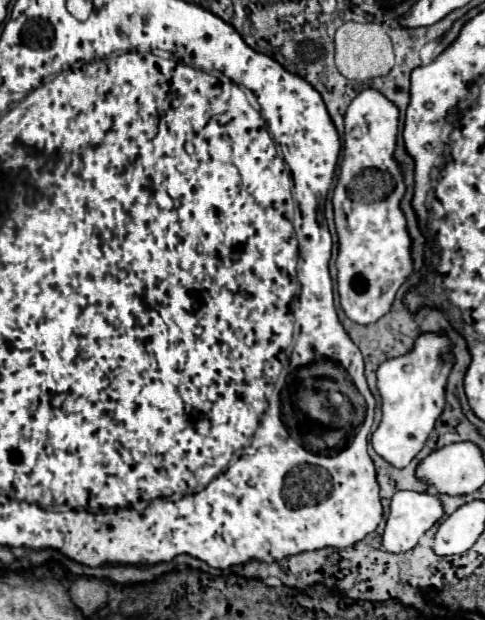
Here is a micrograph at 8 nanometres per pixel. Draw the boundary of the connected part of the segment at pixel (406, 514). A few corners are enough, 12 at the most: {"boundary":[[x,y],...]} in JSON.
{"boundary":[[398,491],[382,535],[404,553],[444,515],[436,495]]}

